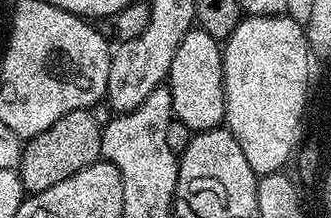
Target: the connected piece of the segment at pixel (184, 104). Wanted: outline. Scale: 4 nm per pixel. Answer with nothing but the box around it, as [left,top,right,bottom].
[167,26,225,133]

